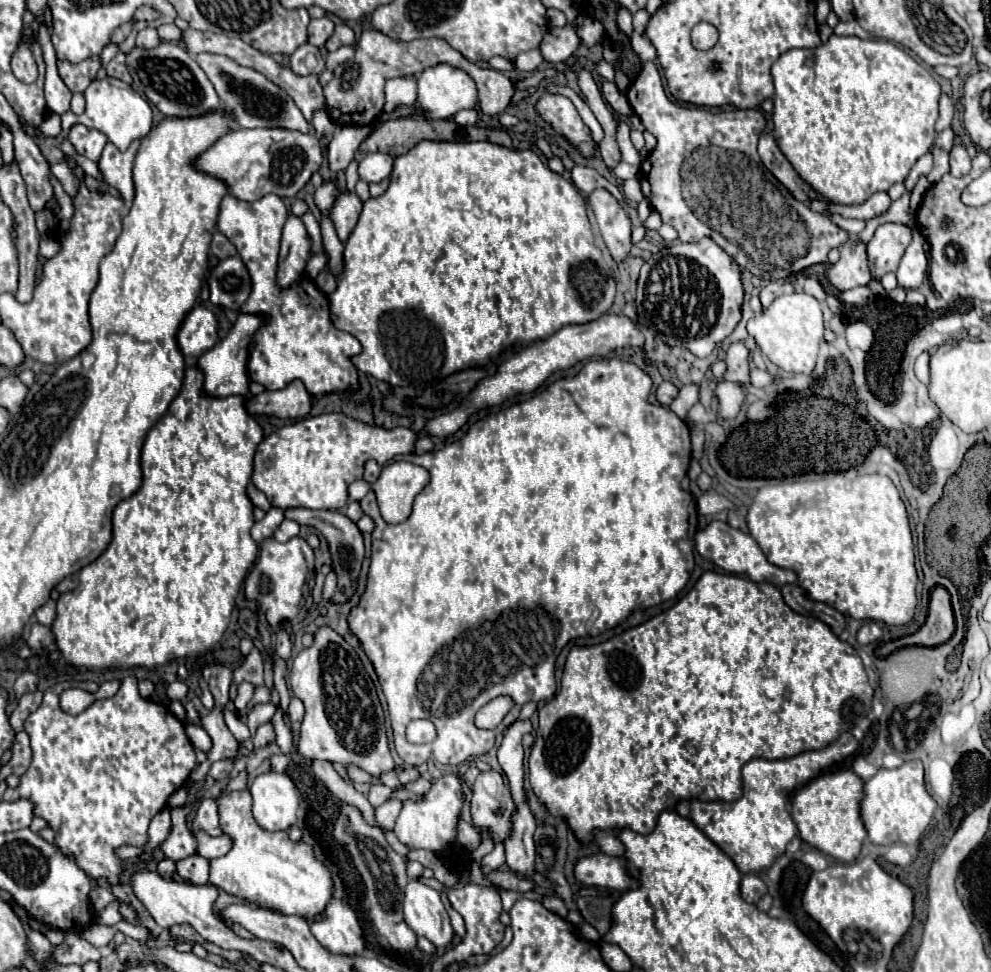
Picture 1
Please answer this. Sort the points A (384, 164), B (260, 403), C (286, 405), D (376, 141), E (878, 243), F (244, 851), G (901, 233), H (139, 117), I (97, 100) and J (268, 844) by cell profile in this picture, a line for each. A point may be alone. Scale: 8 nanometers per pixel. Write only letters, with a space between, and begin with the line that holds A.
A
B C
D
E G
F J
H I

